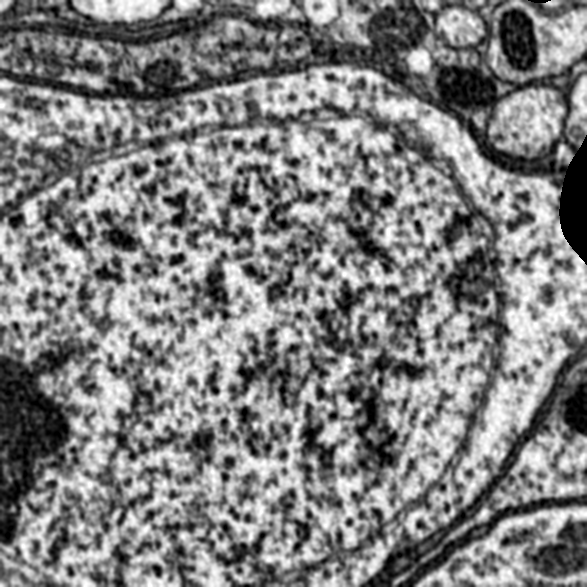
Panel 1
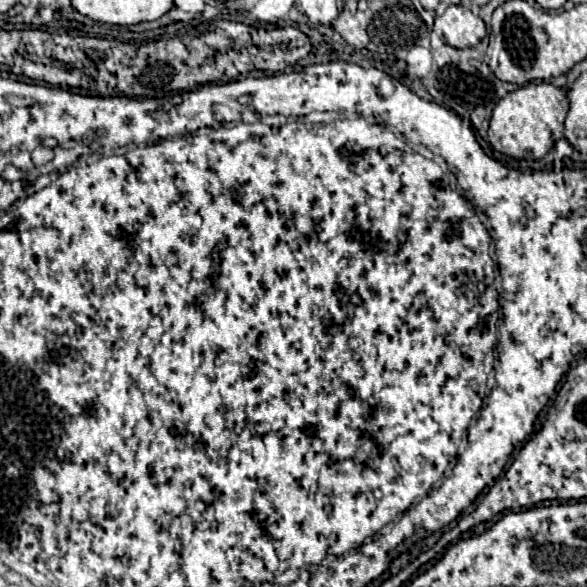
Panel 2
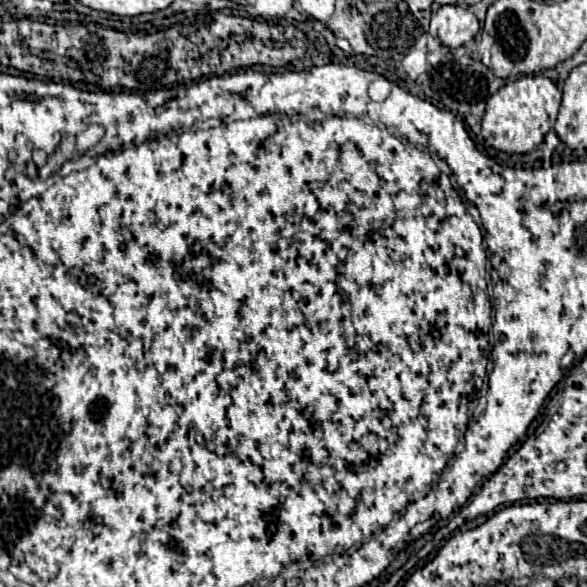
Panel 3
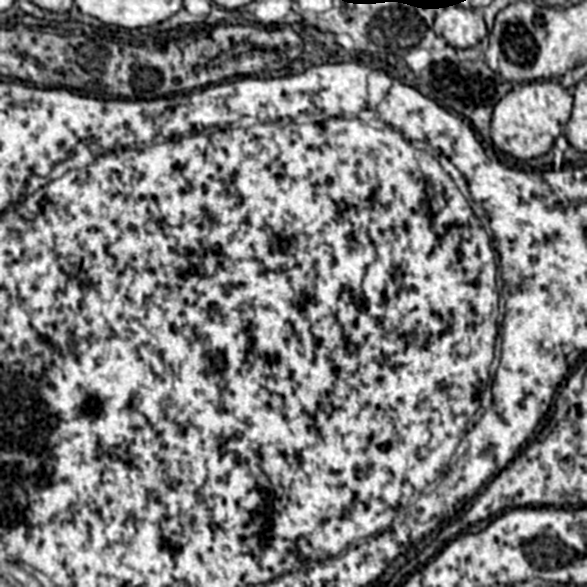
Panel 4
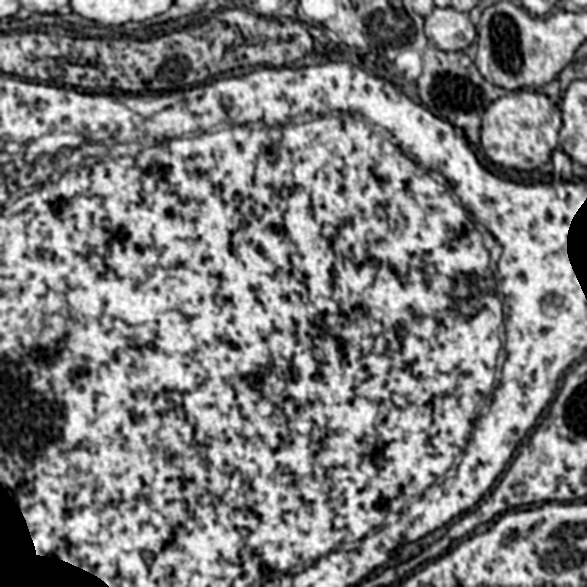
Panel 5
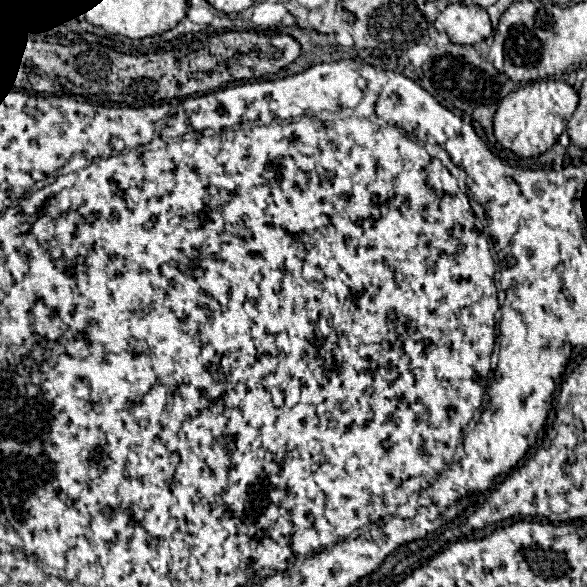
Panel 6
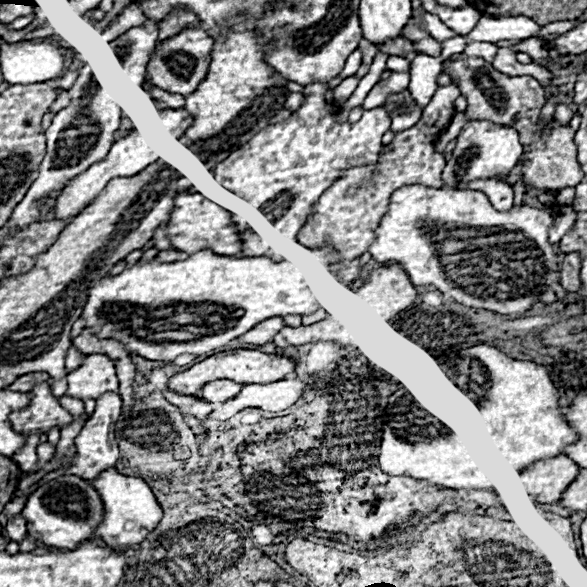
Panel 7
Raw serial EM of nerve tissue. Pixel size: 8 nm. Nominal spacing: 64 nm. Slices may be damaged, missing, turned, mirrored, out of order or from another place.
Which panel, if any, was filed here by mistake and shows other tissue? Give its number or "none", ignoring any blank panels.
7

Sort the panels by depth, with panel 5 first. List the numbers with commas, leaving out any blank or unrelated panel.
5, 1, 2, 3, 4, 6

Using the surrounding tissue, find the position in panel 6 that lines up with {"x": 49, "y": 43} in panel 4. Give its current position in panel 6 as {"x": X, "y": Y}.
{"x": 53, "y": 52}

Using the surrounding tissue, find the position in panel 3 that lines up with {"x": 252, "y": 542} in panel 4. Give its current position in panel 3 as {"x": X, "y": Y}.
{"x": 258, "y": 537}

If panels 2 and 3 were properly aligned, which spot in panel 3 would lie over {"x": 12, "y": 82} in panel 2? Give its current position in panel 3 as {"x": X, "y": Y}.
{"x": 12, "y": 75}

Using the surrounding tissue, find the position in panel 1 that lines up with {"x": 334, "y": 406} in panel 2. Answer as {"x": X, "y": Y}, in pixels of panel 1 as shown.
{"x": 334, "y": 406}

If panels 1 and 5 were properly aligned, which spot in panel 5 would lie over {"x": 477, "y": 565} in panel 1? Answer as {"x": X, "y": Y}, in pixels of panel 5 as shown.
{"x": 479, "y": 560}

